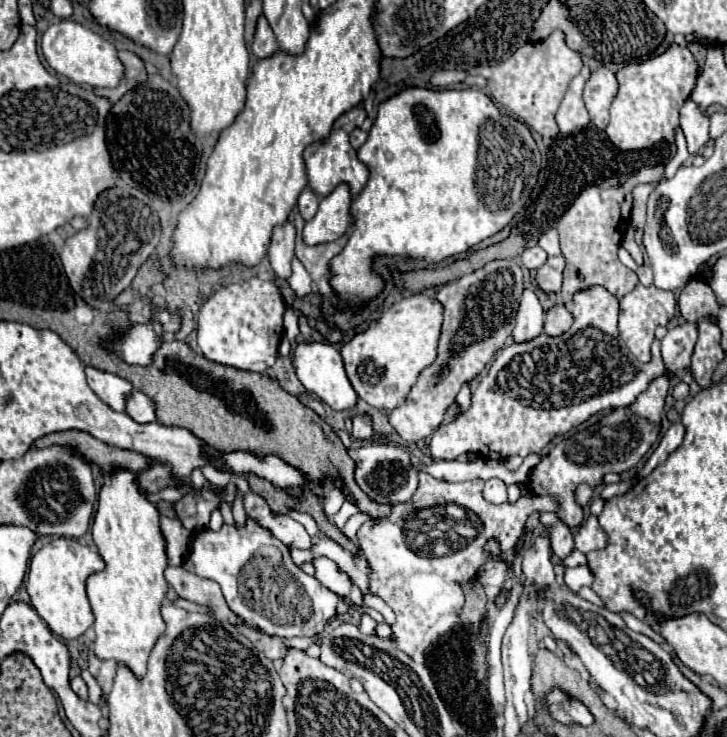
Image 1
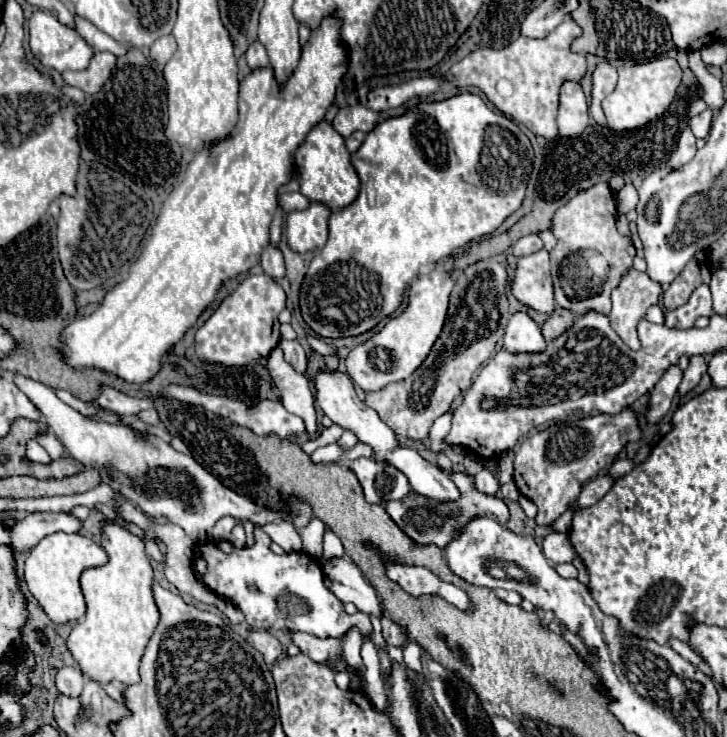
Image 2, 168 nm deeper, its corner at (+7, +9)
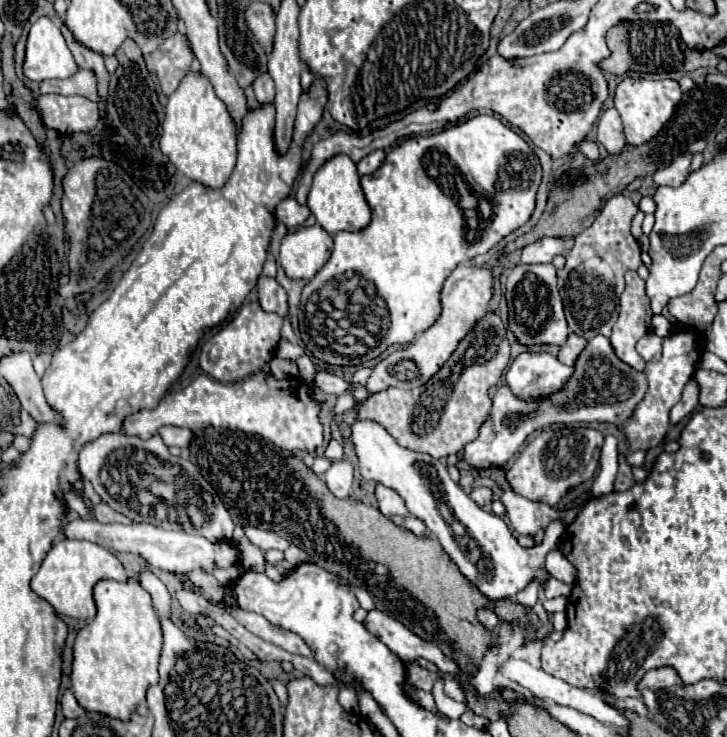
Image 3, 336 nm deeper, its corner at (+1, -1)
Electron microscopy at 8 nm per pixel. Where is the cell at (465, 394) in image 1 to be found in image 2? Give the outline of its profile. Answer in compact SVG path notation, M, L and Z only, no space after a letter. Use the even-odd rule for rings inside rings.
M447 410L447 412L445 412L443 416L439 416L439 418L435 420L435 424L431 426L431 432L429 432L431 450L441 452L441 450L445 448L443 438L447 436L447 432L449 432L449 428L451 428L451 416L453 416L453 412L451 412L451 410Z

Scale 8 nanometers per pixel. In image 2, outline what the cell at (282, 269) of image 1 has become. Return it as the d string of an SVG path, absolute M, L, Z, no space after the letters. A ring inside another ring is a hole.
M269 244L263 254L261 254L261 266L263 266L263 272L275 280L283 278L285 276L285 260L283 260L283 254L279 250L279 246L273 246Z

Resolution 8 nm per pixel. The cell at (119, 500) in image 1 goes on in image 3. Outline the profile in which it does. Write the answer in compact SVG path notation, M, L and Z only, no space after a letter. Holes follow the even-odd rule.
M129 578L127 582L115 580L101 580L95 586L95 602L97 602L97 616L79 630L75 640L75 660L73 660L73 694L81 708L87 712L99 712L109 718L129 720L137 704L145 698L145 692L151 684L157 684L157 666L159 654L163 646L161 624L153 610L149 594L139 586L137 578Z

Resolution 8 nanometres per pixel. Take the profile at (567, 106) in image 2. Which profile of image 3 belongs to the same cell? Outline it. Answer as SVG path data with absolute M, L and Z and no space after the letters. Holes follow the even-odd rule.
M583 140L579 146L577 146L577 150L579 152L583 152L587 158L591 158L593 162L597 162L599 160L599 148L597 148L597 144L595 142L589 142L589 140Z

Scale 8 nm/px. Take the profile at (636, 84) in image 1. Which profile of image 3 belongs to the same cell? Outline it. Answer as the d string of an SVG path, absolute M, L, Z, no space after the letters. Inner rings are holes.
M625 78L615 90L615 108L623 120L627 142L633 146L649 142L673 116L673 110L679 100L681 100L681 88L675 80Z

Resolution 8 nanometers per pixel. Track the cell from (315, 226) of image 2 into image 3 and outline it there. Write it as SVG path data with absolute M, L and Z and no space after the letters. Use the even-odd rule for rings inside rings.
M315 224L283 238L279 264L283 266L287 278L311 280L329 260L331 250L333 238L319 224Z

